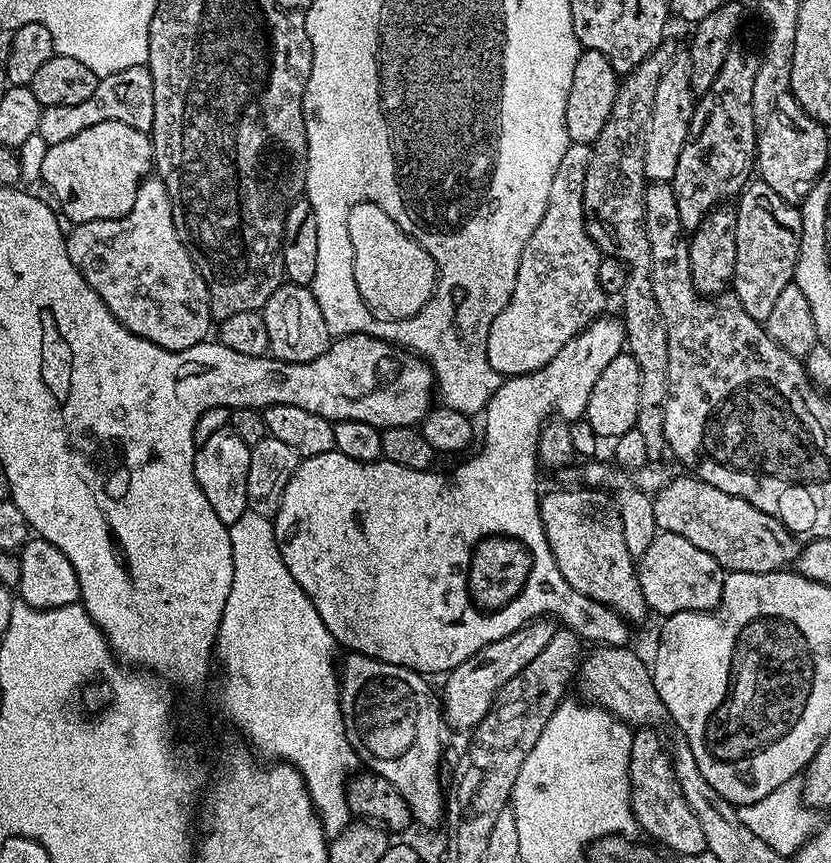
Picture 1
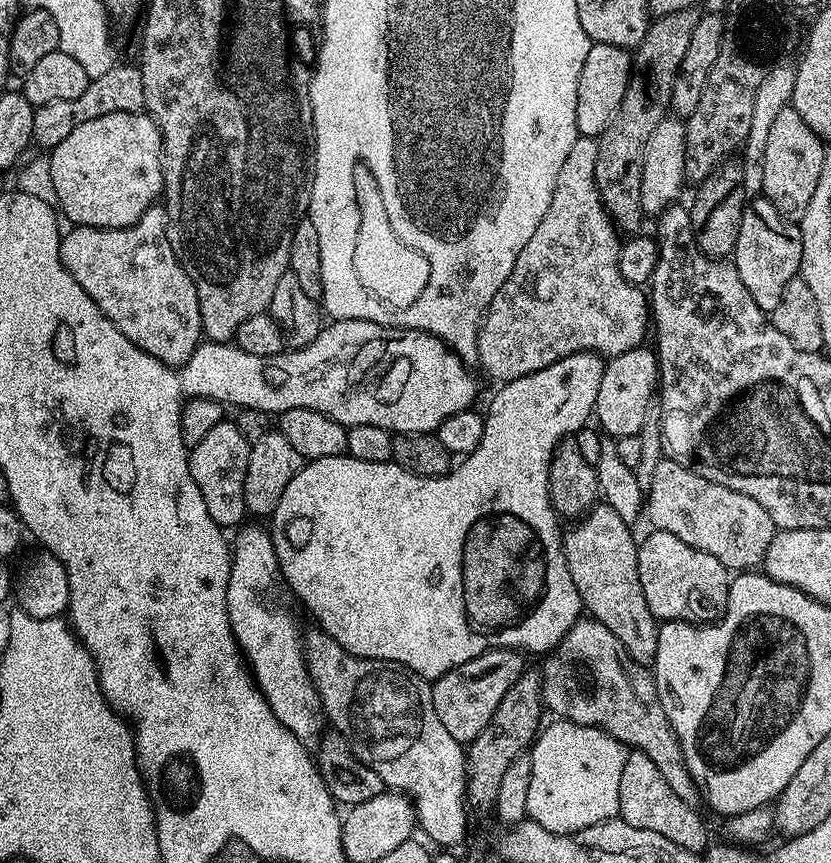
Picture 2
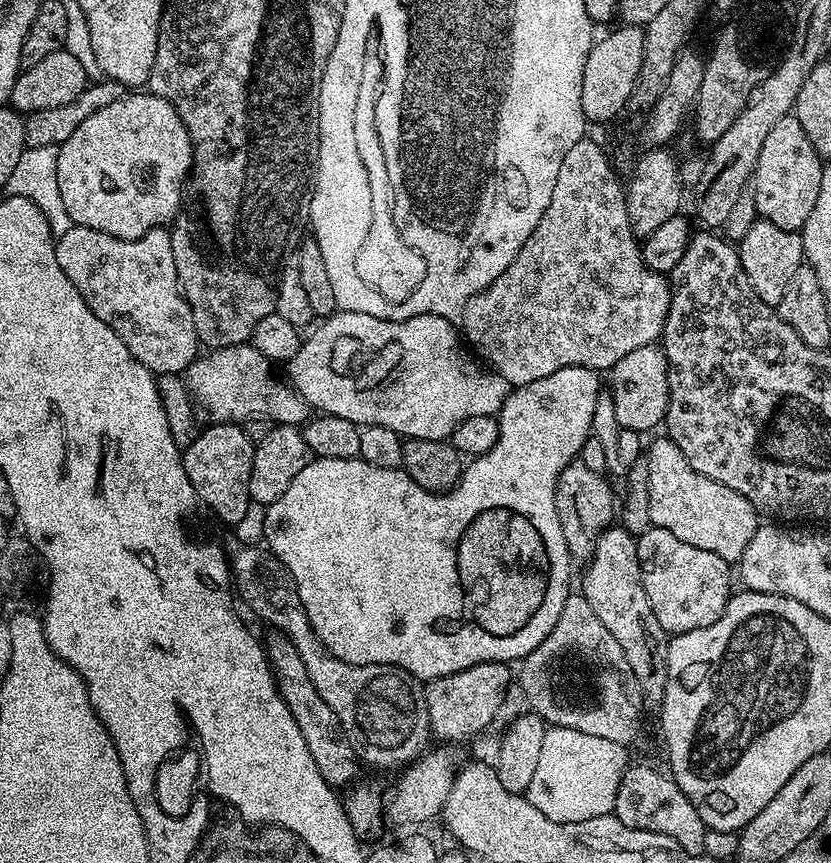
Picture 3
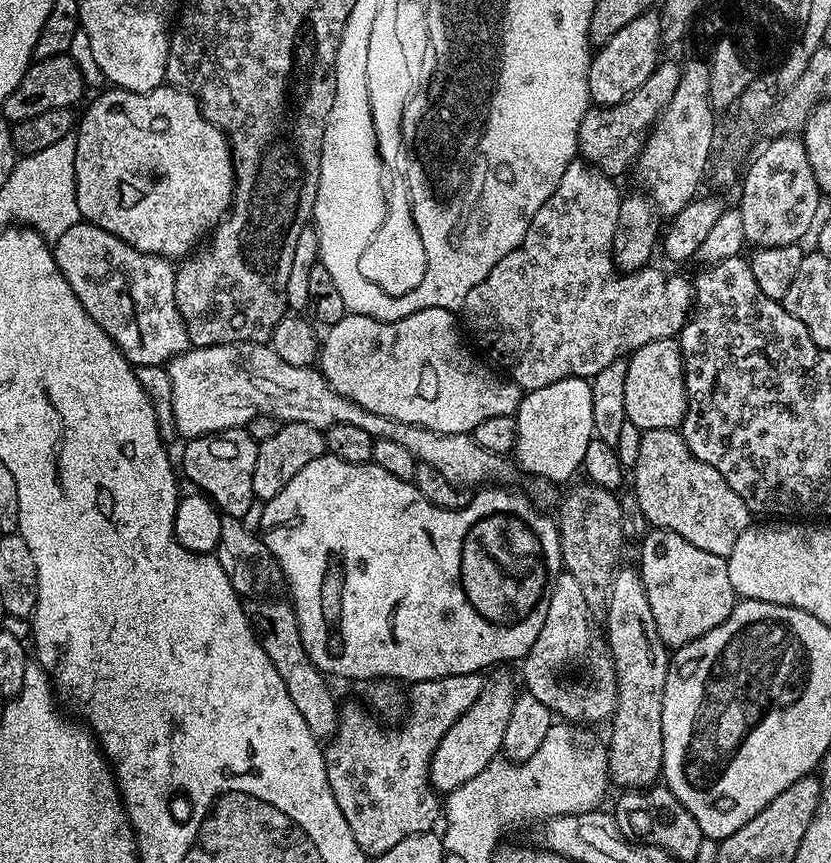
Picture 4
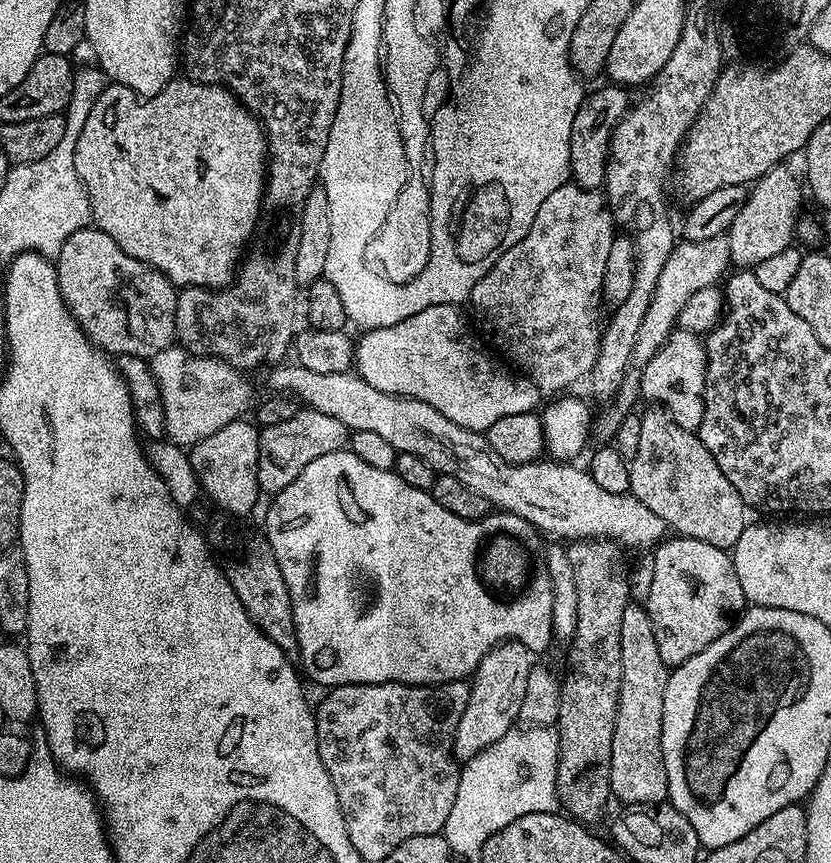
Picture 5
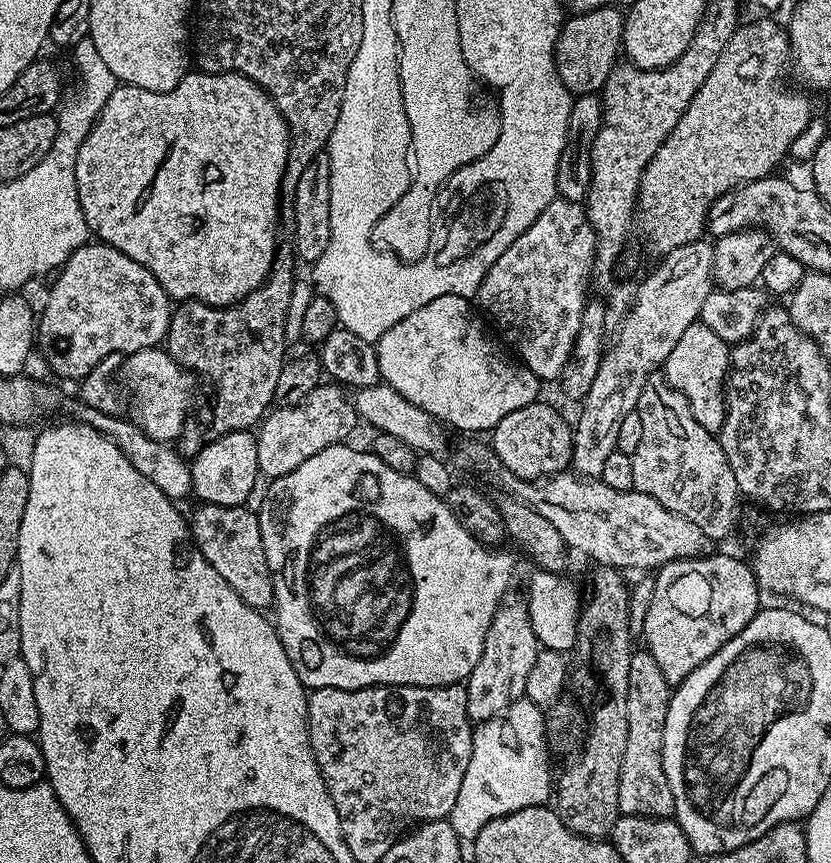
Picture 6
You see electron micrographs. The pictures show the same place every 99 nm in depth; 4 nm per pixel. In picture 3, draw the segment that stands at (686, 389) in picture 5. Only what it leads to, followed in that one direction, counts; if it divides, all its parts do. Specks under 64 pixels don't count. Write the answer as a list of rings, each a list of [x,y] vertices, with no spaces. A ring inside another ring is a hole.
[[[659,343],[638,346],[638,350],[630,350],[626,358],[618,358],[618,362],[610,369],[612,385],[610,391],[614,398],[614,414],[621,428],[647,434],[651,428],[660,428],[664,416],[668,412],[670,386],[668,385],[668,363],[663,347]]]

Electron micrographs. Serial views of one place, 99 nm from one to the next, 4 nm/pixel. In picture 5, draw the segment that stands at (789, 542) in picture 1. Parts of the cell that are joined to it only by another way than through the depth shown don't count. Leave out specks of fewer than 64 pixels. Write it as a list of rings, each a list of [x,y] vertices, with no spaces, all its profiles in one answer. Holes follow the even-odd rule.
[[[649,408],[652,409],[640,416],[638,452],[628,466],[631,495],[642,506],[654,510],[673,533],[732,550],[746,525],[744,499],[730,486],[730,478],[722,474],[696,432],[682,430],[663,408]]]

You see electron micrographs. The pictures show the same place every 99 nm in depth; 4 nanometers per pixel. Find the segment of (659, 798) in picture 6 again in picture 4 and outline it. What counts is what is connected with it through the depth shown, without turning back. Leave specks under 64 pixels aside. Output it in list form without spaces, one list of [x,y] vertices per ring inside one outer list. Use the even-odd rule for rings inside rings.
[[[621,567],[612,578],[608,595],[608,636],[606,643],[616,663],[618,698],[616,713],[610,727],[612,737],[606,740],[608,774],[613,785],[620,790],[639,790],[653,787],[664,770],[662,750],[662,698],[666,690],[666,674],[670,650],[658,638],[650,598],[646,598],[644,583],[635,567]]]

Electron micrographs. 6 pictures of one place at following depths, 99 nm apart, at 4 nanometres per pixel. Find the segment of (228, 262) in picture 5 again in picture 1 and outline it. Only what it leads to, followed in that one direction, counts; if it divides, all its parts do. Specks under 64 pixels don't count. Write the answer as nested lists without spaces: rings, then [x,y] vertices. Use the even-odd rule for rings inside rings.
[[[98,122],[98,126],[90,126],[90,130],[82,130],[82,134],[66,138],[66,142],[47,145],[43,151],[44,157],[40,160],[43,187],[50,189],[54,198],[58,198],[59,212],[66,214],[73,225],[122,218],[134,206],[140,184],[154,168],[151,135],[134,126],[126,126],[126,122]]]

